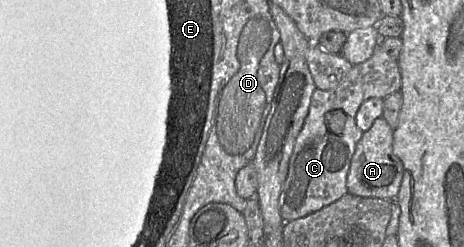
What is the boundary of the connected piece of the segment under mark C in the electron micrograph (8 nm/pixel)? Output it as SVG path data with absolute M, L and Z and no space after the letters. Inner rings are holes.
M379 39L373 55L354 65L336 88L314 90L305 122L295 140L279 197L279 212L284 222L303 218L348 193L347 175L351 159L363 135L356 125L357 111L365 100L383 99L394 92L400 92L400 89L399 64L381 48Z

